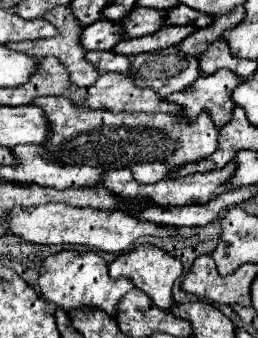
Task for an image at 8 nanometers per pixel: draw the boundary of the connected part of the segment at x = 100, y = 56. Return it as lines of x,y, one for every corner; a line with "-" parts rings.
112,50
110,52
86,52
84,58
92,66
96,66
96,70
100,74
104,74
104,72
120,72
120,74
126,74
128,72
128,66
130,66
130,58
128,56
114,54

